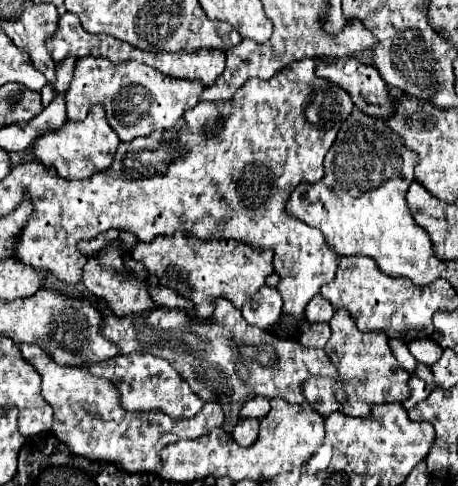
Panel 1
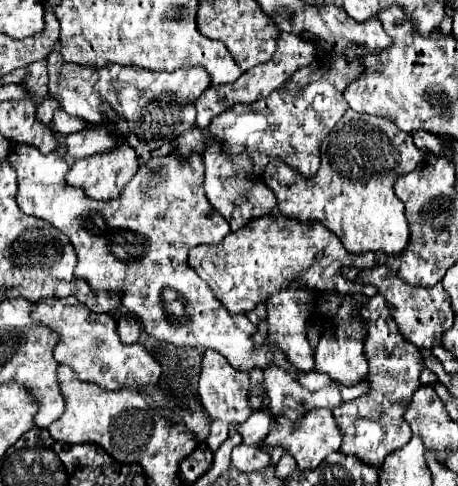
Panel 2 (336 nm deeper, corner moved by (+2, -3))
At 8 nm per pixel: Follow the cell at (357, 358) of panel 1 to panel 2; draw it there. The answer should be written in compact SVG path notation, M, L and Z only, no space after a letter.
M379 294L365 298L359 308L361 324L365 328L363 350L369 362L369 374L365 376L365 382L369 384L369 390L359 398L337 406L333 416L339 430L343 432L341 452L355 454L361 462L381 466L389 452L403 448L413 436L409 424L403 420L403 414L411 404L415 390L421 386L419 374L425 364L419 350L409 346L409 342L397 334L397 324L393 324L393 318L389 318L389 308L385 306L385 300L379 298Z

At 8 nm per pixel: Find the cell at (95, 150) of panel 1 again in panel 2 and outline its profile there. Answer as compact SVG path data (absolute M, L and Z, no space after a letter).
M121 142L109 152L93 154L93 156L77 160L67 172L67 184L83 188L89 198L113 200L113 198L117 198L117 194L121 194L123 186L135 176L135 172L137 172L137 154L127 142Z

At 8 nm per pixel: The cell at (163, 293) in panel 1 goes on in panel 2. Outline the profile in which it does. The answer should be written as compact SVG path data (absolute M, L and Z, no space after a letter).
M19 144L19 146L13 146L13 150L9 152L9 162L13 164L13 168L17 170L17 176L19 176L19 192L17 192L19 208L25 214L43 218L43 220L51 222L55 228L59 228L71 240L71 244L75 248L75 254L77 254L75 276L87 280L93 290L121 292L123 294L121 304L143 322L145 332L149 336L153 336L155 340L169 342L173 346L193 346L193 348L217 350L221 356L225 356L225 360L233 368L243 370L243 372L249 372L253 368L265 370L267 366L275 364L275 366L285 368L309 392L337 386L339 394L345 402L357 398L359 394L363 394L367 390L365 382L359 382L355 386L343 386L339 382L333 382L329 376L325 376L321 372L297 370L289 362L289 358L279 348L269 346L267 340L263 344L257 344L253 340L257 326L245 314L237 314L237 316L229 314L229 310L225 310L225 306L221 306L221 302L217 302L217 298L213 298L213 292L209 290L209 286L205 286L205 282L187 264L187 254L193 246L217 244L231 232L229 222L225 222L225 218L221 218L221 214L217 214L217 210L213 210L211 202L205 198L201 156L193 154L189 160L179 160L173 154L153 156L145 162L145 166L141 166L141 170L125 186L125 190L121 192L119 198L105 200L105 202L91 200L91 198L87 198L87 194L83 190L77 190L65 182L65 174L69 170L69 166L65 166L63 156L57 152L41 154L31 144Z

